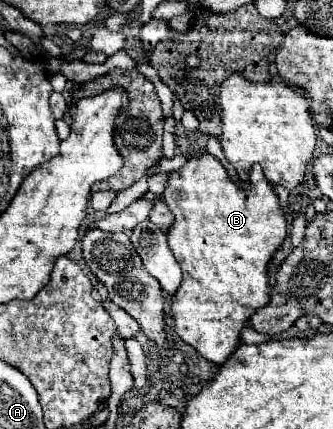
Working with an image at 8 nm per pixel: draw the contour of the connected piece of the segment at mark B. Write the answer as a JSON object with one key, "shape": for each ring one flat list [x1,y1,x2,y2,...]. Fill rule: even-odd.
{"shape":[[198,152,180,170,170,174,168,188,162,198,174,214,174,224,168,230,168,244,182,268,182,284,172,298,172,318,176,334,192,346,202,358,224,364,238,348,240,332,250,324,256,308,264,308,270,300,268,264,286,238,286,220,278,206,278,196,262,174,260,166,250,170,250,190,240,190,232,184,226,168,208,152]]}

